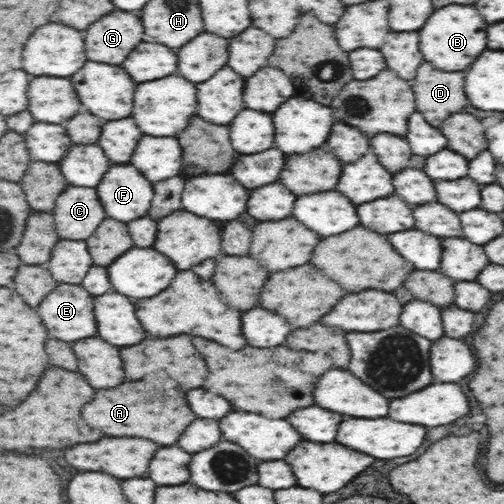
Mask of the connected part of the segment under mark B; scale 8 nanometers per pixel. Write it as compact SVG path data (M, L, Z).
M444 6L430 16L430 20L424 24L420 32L420 50L424 54L424 60L432 62L434 68L446 70L446 72L456 72L464 70L472 60L482 52L486 46L486 22L478 14L476 8L472 6Z

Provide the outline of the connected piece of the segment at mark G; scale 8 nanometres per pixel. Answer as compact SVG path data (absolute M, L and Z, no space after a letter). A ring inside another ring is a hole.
M116 10L94 22L86 30L86 54L88 60L122 64L136 44L142 42L144 26L134 14Z

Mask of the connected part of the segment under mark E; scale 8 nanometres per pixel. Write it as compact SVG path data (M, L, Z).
M58 284L36 308L50 338L76 342L96 336L94 297L83 286Z

